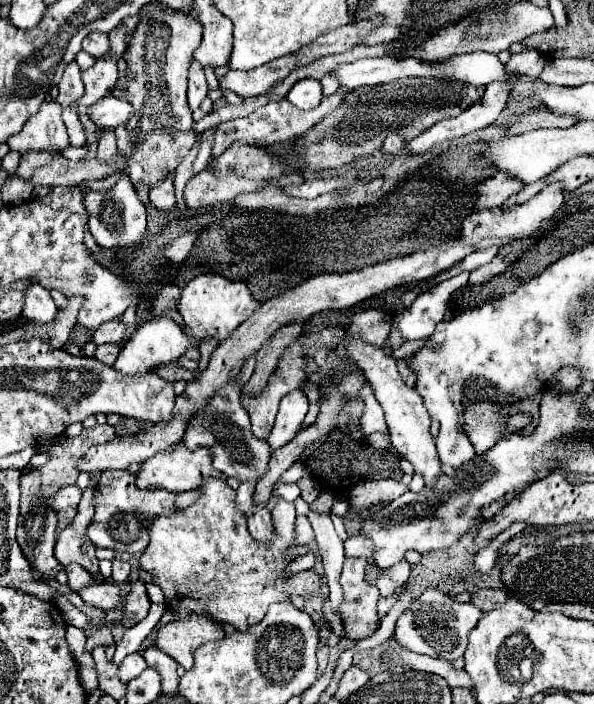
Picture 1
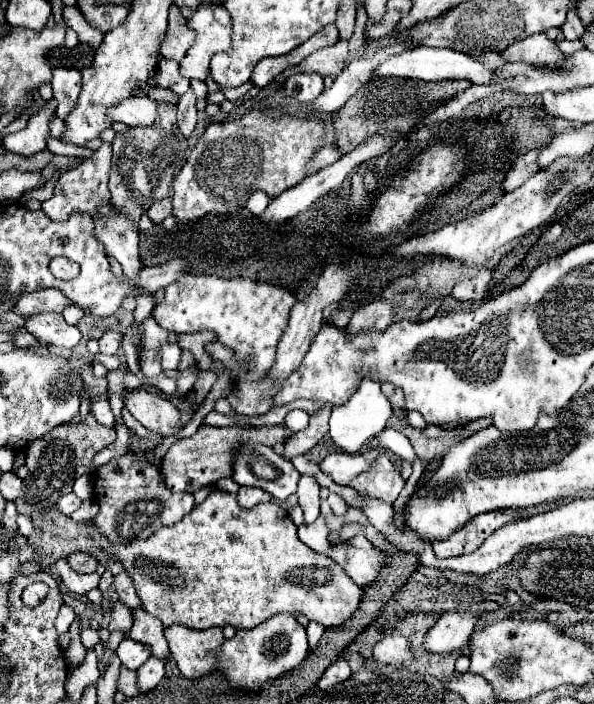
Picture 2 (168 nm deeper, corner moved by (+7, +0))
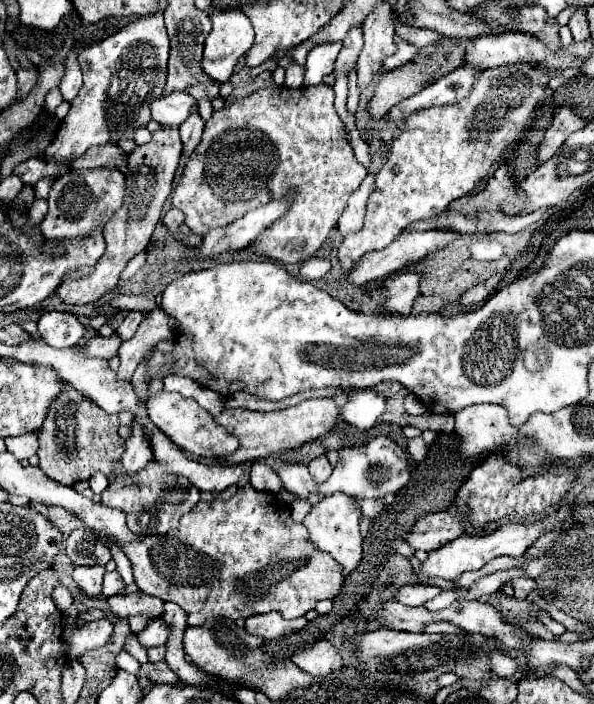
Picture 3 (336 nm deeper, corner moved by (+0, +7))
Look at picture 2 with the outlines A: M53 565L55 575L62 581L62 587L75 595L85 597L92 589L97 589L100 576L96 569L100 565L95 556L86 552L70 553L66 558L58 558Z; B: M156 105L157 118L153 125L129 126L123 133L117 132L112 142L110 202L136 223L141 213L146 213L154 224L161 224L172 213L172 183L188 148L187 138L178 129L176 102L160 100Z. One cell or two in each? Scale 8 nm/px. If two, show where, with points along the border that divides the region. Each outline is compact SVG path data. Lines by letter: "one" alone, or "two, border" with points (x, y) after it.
A: two, border (66, 558), (66, 562), (76, 572), (95, 573)
B: two, border (170, 195), (155, 200), (146, 209), (146, 212)

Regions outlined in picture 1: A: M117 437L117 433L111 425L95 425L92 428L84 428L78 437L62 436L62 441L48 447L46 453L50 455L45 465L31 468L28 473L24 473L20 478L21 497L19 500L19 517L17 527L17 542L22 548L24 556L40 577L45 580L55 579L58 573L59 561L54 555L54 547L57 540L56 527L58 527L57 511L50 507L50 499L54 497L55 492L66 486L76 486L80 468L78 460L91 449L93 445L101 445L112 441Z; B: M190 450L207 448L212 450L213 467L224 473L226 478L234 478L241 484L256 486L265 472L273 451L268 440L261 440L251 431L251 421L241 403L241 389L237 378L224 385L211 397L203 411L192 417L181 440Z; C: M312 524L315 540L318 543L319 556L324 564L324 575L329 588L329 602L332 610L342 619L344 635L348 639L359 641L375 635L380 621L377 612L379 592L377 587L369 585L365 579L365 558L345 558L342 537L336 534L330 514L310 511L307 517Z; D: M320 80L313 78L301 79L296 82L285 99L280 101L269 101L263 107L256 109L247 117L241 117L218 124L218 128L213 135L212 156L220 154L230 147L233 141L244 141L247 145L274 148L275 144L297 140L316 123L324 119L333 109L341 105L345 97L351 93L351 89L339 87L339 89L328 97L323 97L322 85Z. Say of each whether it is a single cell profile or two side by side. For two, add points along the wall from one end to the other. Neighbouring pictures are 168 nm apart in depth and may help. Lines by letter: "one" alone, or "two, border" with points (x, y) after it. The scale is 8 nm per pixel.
A: one
B: one
C: two, border (346, 559), (338, 577), (342, 589), (338, 614)
D: two, border (323, 97), (318, 104), (309, 109), (298, 108), (285, 99)

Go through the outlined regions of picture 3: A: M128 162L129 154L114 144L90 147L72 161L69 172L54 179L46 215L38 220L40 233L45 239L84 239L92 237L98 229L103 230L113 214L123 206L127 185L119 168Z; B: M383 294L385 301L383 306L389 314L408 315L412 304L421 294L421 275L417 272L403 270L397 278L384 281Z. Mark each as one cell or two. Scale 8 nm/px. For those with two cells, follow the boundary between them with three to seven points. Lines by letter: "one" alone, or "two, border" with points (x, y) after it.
A: two, border (70, 168), (114, 168), (118, 170)
B: one

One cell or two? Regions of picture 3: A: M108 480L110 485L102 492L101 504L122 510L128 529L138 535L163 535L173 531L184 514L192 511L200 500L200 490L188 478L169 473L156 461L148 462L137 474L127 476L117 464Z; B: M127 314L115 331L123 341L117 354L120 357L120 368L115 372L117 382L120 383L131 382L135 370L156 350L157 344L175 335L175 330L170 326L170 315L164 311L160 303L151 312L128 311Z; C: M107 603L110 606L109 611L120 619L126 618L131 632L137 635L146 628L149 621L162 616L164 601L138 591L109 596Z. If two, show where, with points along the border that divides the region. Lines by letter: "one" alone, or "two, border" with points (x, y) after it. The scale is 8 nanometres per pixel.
A: one
B: two, border (146, 313), (133, 335), (123, 341)
C: one

